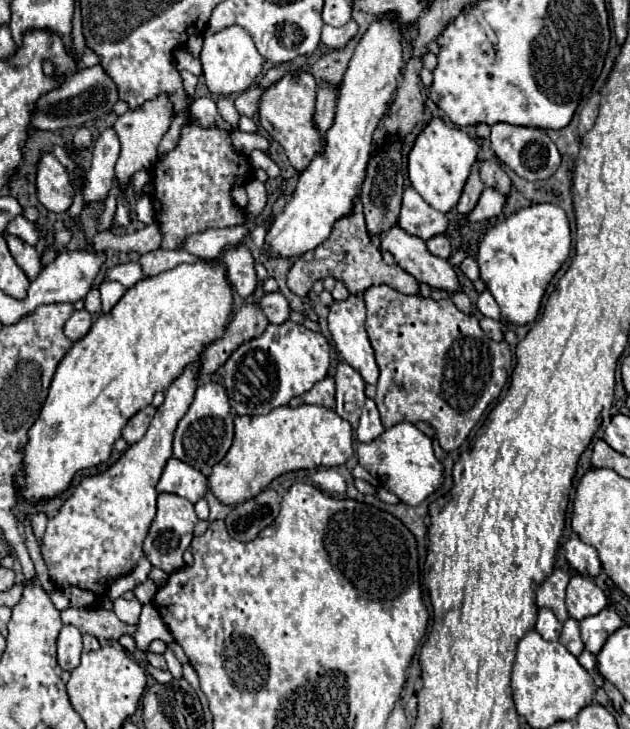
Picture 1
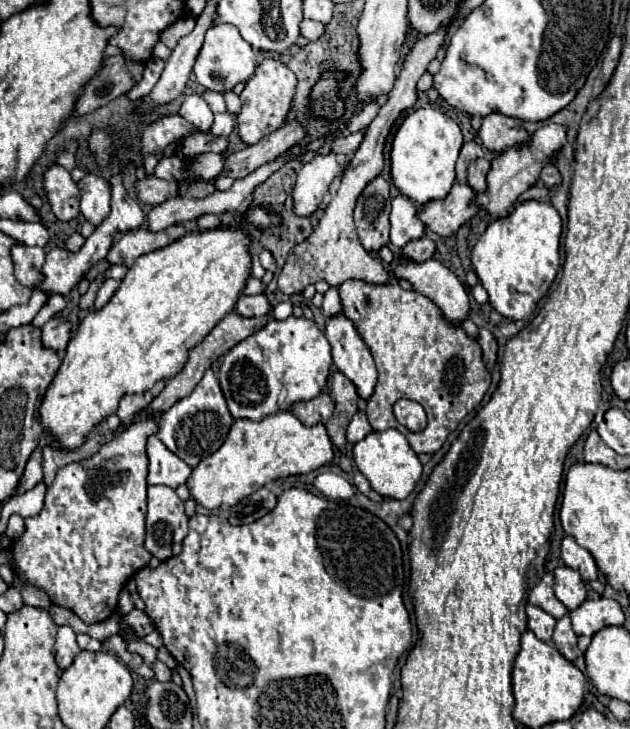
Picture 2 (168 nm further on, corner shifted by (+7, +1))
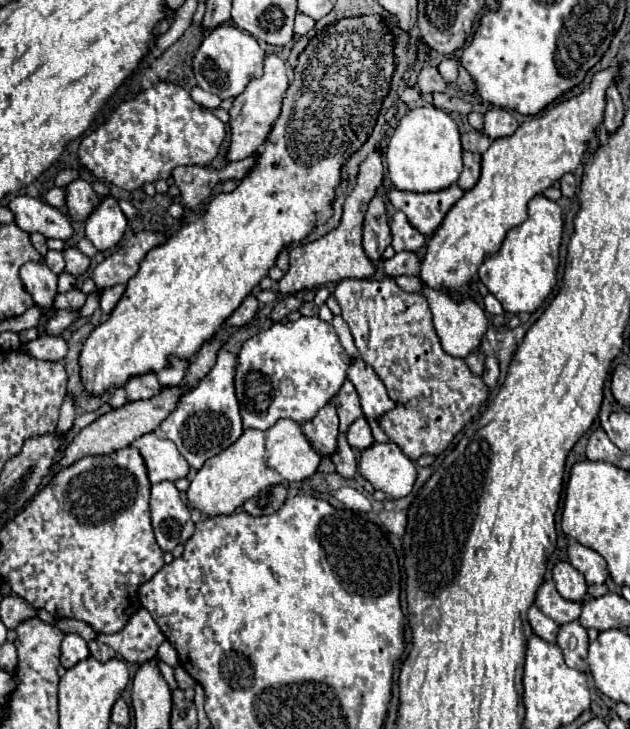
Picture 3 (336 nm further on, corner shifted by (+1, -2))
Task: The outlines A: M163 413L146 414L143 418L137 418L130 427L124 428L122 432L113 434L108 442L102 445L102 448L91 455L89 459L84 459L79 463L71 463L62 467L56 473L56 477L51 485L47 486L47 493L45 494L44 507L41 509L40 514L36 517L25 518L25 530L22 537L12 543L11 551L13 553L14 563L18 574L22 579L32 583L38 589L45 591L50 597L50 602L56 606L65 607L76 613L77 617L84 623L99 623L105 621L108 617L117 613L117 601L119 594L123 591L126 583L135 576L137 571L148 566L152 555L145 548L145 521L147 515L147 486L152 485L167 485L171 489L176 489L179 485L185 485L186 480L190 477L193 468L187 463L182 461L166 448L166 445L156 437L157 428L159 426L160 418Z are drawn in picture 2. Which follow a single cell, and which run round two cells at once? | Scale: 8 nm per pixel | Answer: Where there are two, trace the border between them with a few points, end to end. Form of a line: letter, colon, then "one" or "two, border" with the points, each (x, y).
A: two, border (154, 436), (151, 436), (146, 444), (148, 460), (147, 485)

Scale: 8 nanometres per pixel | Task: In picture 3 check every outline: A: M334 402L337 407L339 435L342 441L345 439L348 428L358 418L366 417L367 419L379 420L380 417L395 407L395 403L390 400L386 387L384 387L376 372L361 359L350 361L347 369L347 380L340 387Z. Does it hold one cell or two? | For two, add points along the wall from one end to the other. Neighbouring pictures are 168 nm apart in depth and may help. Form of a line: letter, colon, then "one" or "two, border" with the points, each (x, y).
A: two, border (347, 378), (357, 393), (364, 416)

